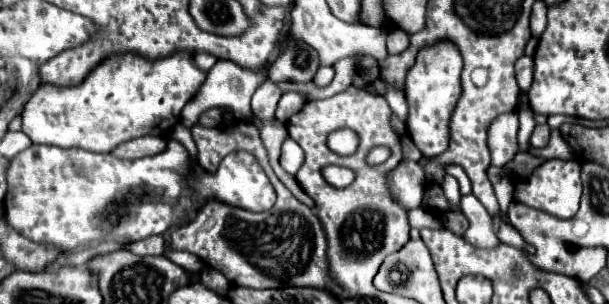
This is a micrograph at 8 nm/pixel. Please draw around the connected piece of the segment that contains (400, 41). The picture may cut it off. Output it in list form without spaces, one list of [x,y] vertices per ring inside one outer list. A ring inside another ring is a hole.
[[[404,30],[390,32],[388,40],[386,40],[386,46],[388,46],[388,54],[404,52],[408,48],[408,34],[404,34]]]

